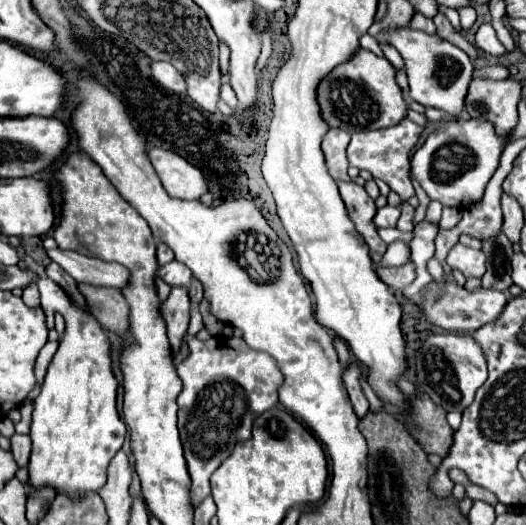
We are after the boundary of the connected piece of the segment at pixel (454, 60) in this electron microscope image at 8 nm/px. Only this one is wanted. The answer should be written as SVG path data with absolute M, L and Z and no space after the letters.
M389 27L381 35L383 41L393 45L401 53L411 87L411 97L417 103L425 107L437 107L449 115L459 115L463 111L467 87L471 83L473 73L473 61L465 51L441 39L439 35L429 35L411 27Z

